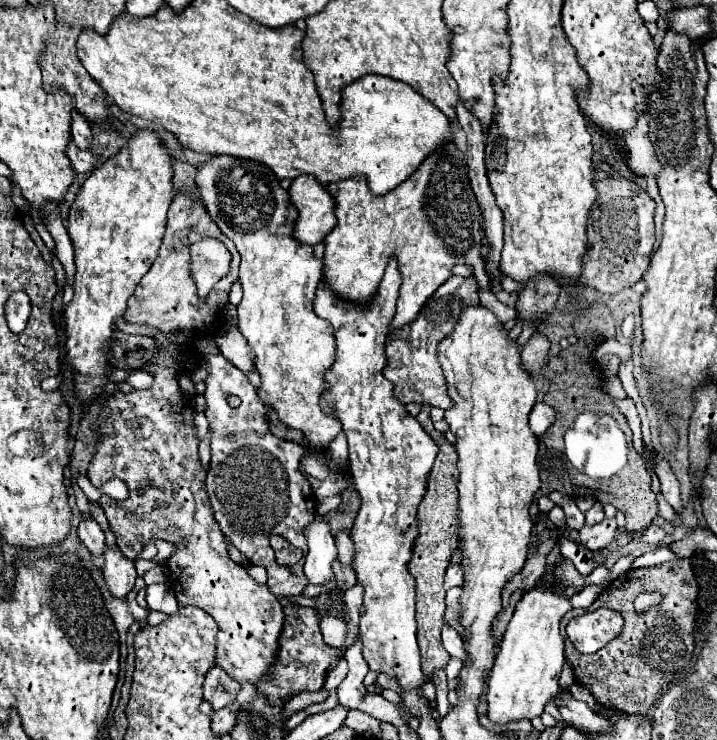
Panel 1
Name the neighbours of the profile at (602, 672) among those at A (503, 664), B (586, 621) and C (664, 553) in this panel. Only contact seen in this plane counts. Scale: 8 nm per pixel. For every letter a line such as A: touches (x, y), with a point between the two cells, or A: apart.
A: touches (561, 633)
B: touches (593, 611)
C: touches (653, 565)

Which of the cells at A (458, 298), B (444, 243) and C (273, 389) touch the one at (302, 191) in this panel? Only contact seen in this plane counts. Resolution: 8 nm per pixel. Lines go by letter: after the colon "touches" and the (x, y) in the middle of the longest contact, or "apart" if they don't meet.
A: apart
B: touches (334, 212)
C: touches (295, 221)

